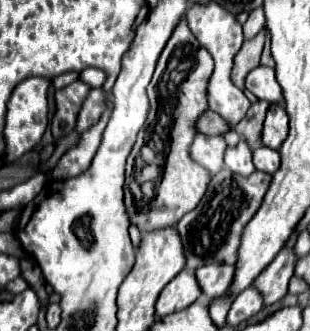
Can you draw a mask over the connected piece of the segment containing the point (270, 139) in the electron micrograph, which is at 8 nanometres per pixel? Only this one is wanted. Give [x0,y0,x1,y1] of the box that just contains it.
[261,104,289,150]

